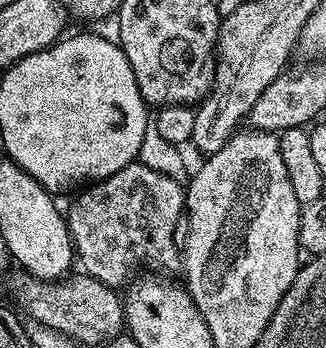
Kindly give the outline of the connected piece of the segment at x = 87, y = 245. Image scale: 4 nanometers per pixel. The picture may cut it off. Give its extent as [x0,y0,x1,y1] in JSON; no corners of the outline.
[65,160,186,288]

